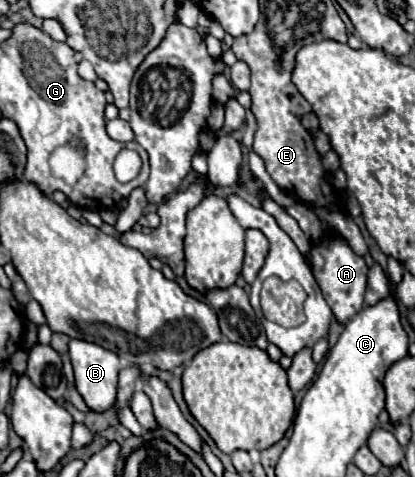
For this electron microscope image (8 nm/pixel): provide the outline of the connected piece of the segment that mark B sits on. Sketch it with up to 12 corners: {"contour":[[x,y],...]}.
{"contour":[[69,341],[75,387],[93,411],[115,403],[119,357]]}

